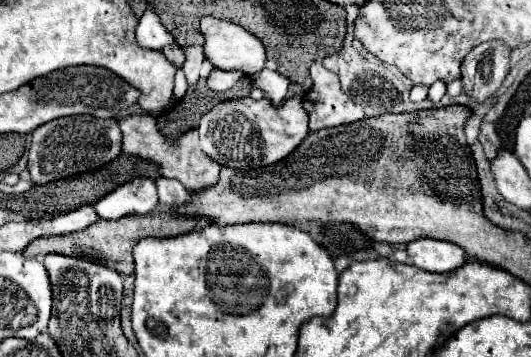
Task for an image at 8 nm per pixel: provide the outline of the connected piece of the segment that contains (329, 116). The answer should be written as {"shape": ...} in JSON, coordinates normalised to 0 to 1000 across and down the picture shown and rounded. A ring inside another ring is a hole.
{"shape":[[[589,176],[586,221],[589,244],[571,272],[571,300],[582,322],[582,367],[657,350],[687,328],[684,300],[646,261],[635,204],[616,199],[605,176]]]}

